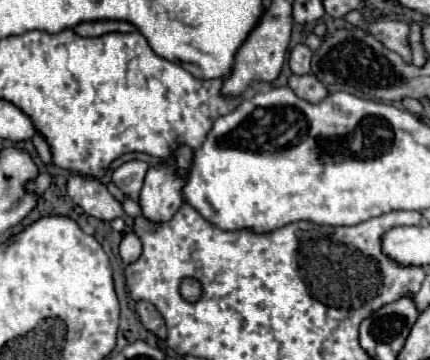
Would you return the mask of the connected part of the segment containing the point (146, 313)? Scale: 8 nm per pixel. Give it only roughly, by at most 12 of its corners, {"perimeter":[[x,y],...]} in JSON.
{"perimeter":[[146,300],[136,302],[136,312],[146,330],[162,340],[166,324],[160,312]]}

